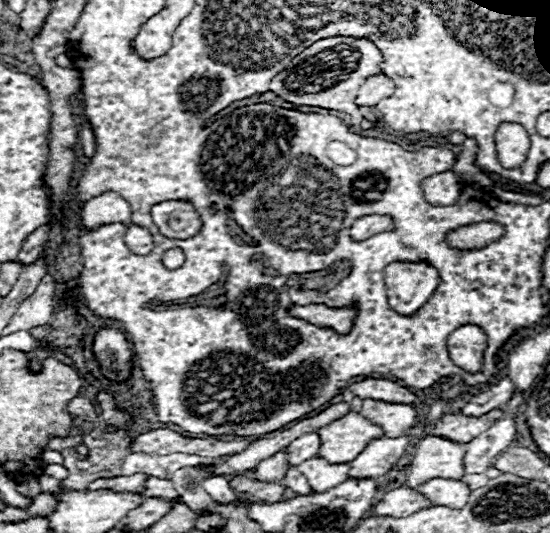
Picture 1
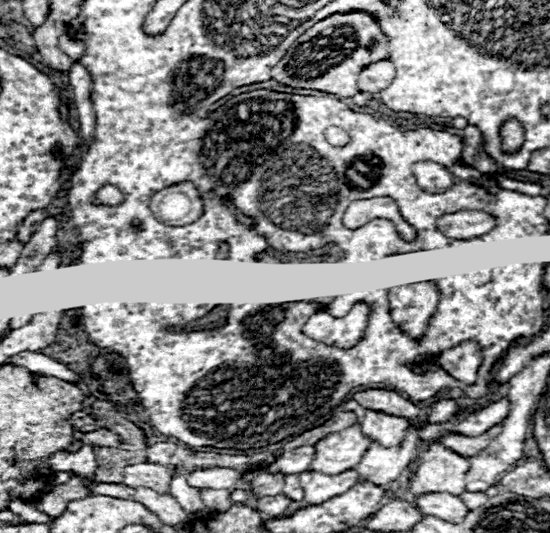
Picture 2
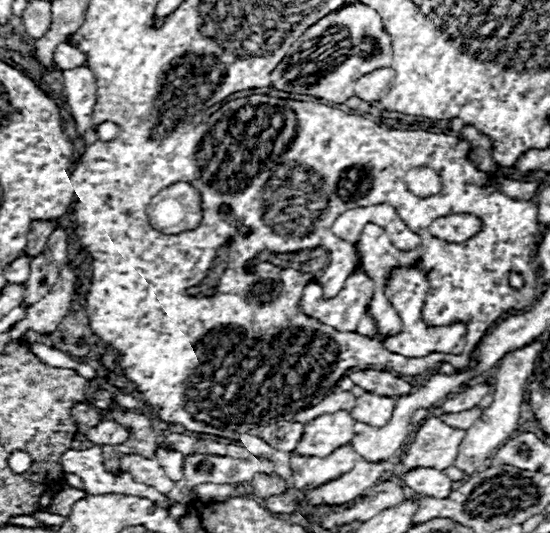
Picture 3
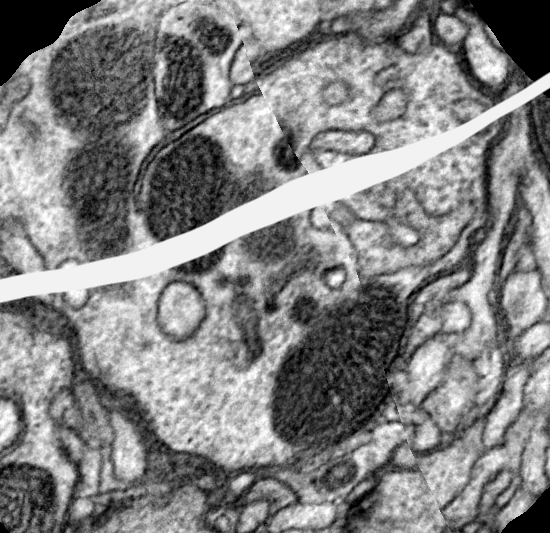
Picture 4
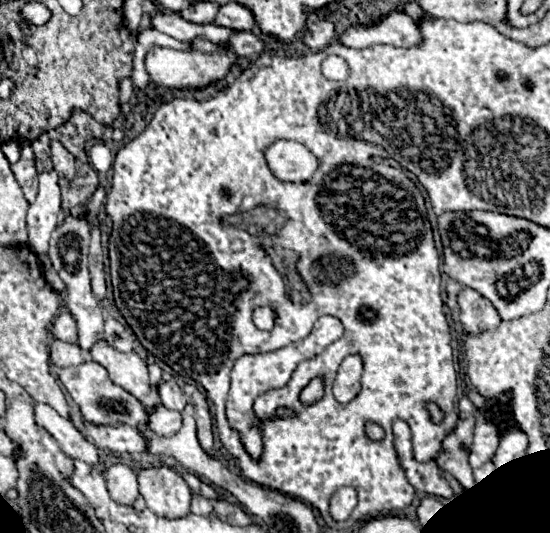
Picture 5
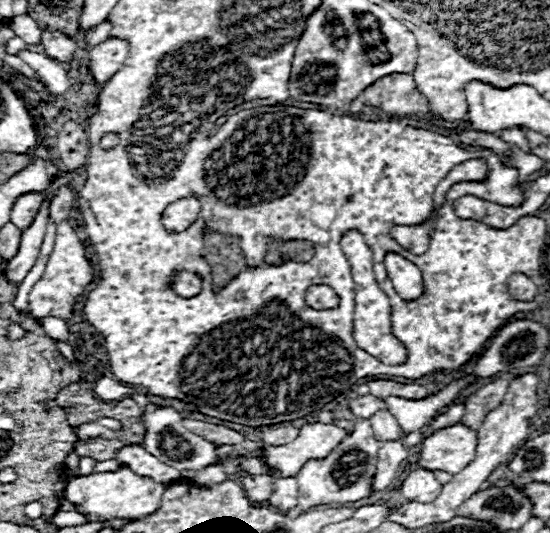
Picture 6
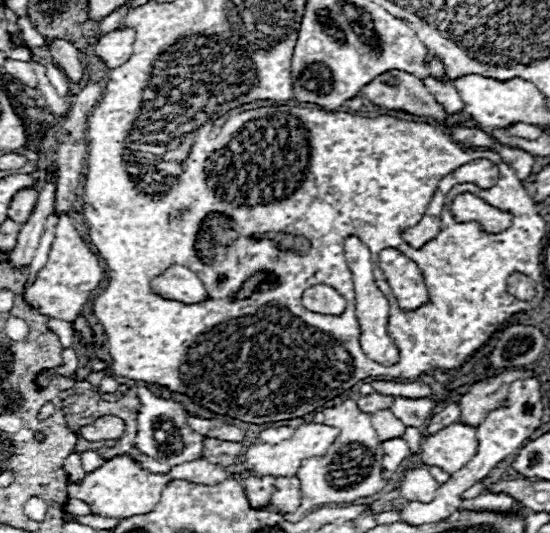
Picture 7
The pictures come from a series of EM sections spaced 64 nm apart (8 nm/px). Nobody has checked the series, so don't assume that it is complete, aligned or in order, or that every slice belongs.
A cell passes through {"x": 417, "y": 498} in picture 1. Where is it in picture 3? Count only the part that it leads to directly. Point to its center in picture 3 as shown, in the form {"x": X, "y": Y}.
{"x": 388, "y": 494}

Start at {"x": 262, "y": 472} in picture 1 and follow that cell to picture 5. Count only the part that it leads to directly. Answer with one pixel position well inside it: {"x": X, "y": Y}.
{"x": 65, "y": 328}

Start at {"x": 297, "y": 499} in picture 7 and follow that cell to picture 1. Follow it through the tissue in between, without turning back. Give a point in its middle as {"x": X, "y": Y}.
{"x": 269, "y": 492}

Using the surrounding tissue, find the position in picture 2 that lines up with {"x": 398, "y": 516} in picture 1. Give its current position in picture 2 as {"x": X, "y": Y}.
{"x": 399, "y": 528}

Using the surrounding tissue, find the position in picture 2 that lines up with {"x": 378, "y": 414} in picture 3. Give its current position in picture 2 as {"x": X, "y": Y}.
{"x": 385, "y": 434}

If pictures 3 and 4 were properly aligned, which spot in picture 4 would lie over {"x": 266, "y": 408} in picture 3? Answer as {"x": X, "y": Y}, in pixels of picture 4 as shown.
{"x": 374, "y": 394}

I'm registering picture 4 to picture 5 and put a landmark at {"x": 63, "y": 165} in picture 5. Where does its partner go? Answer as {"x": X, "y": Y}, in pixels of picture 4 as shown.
{"x": 257, "y": 516}

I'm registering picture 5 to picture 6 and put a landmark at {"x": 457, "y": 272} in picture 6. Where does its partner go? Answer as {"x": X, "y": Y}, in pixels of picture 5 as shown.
{"x": 334, "y": 439}

